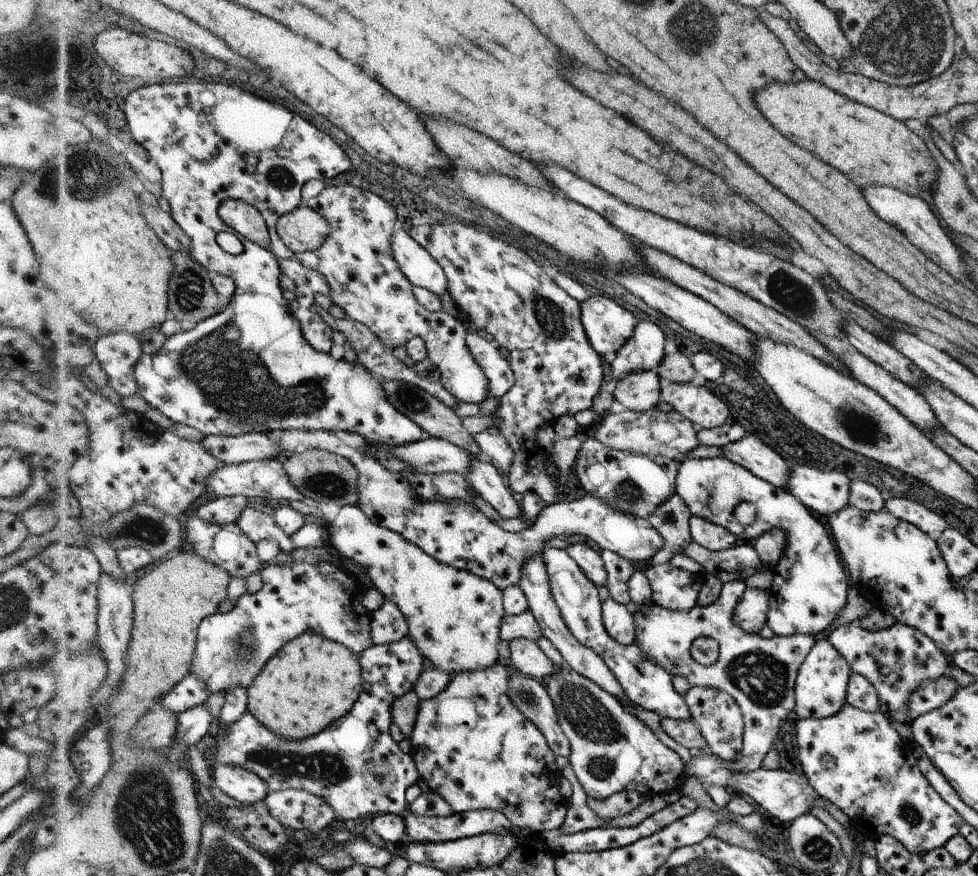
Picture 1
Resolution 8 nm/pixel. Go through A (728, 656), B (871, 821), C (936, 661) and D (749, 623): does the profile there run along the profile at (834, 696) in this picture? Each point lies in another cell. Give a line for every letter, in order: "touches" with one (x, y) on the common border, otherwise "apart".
A: touches (806, 656)
B: touches (826, 717)
C: touches (840, 654)
D: apart

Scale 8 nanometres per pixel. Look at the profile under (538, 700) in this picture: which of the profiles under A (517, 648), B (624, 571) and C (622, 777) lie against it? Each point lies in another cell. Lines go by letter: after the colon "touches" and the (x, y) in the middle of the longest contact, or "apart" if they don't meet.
A: touches (533, 677)
B: apart
C: touches (557, 717)

